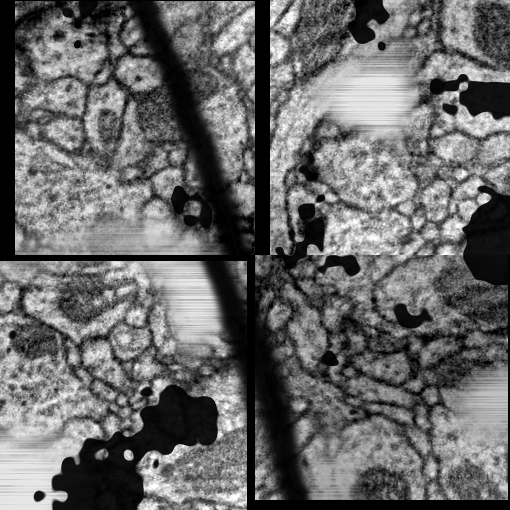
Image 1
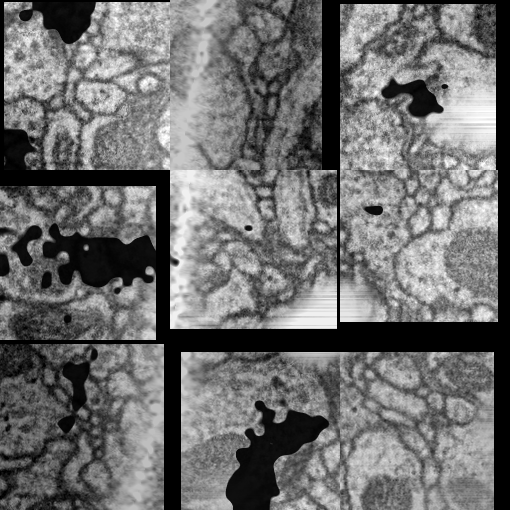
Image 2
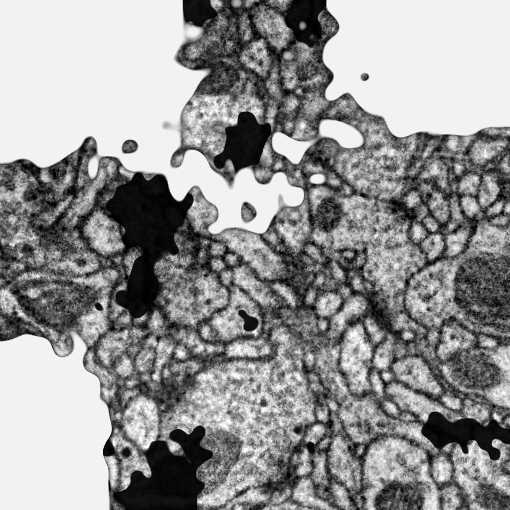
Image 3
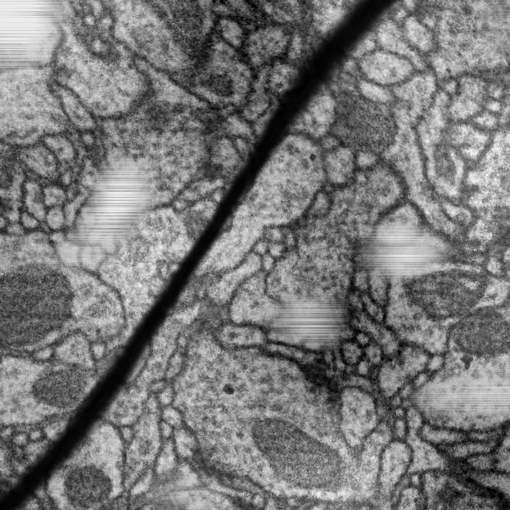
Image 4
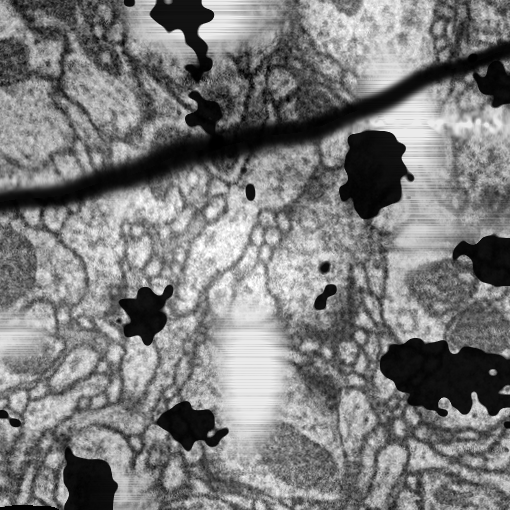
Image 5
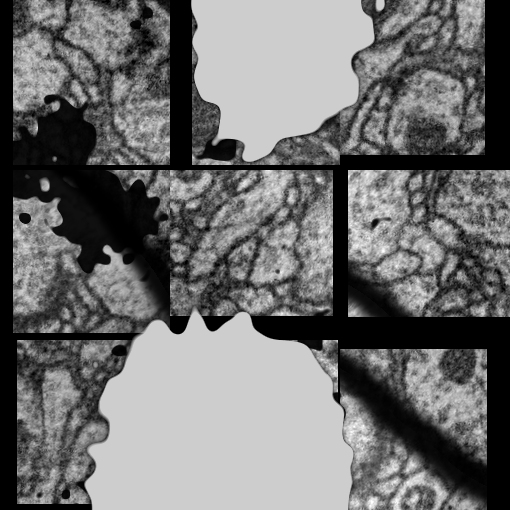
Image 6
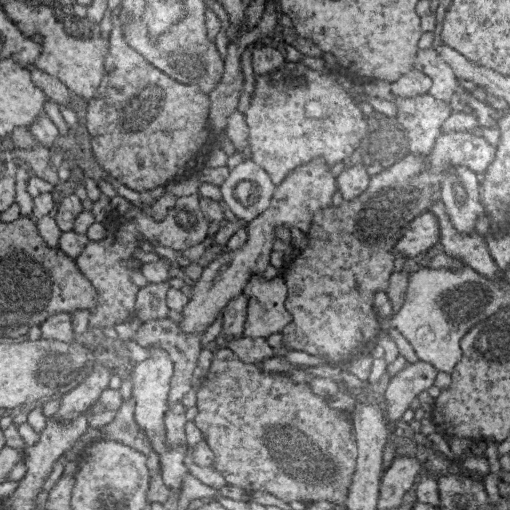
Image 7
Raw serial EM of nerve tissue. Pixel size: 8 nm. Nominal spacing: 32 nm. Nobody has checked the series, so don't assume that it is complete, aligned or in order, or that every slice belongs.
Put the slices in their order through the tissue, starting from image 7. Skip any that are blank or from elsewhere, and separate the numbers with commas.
7, 6, 5, 4, 3, 2, 1

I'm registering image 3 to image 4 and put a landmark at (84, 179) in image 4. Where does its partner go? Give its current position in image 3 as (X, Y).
(439, 168)

